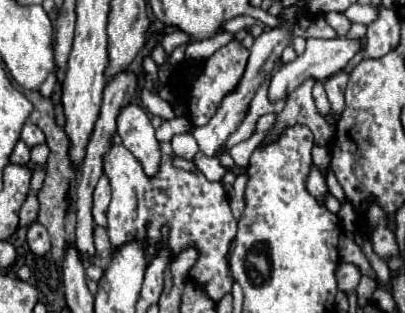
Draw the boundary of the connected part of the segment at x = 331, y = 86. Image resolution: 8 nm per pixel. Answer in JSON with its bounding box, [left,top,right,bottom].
[325,73,349,121]

